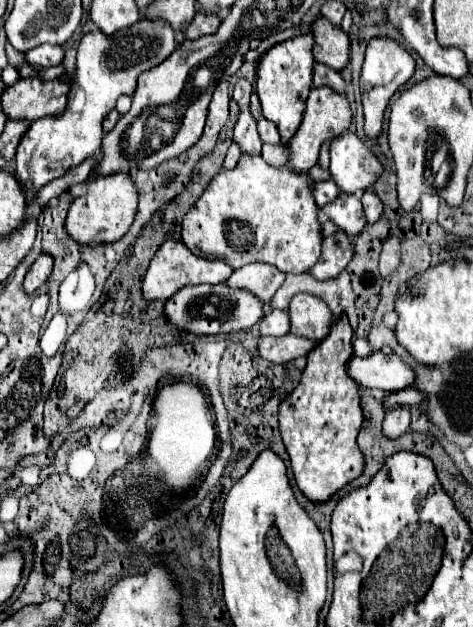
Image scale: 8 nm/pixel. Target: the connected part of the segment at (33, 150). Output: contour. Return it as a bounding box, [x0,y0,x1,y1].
[16,16,176,192]

